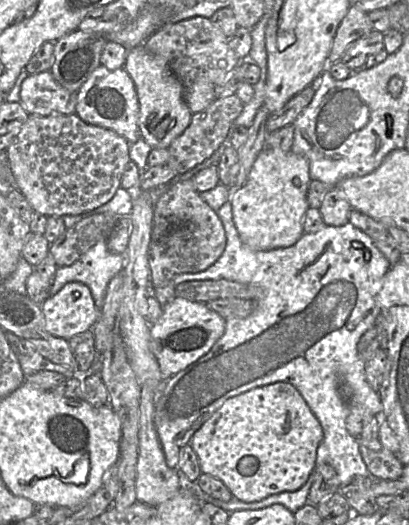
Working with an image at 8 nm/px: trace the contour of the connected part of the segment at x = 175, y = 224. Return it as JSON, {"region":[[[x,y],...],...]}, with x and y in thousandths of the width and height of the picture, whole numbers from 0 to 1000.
{"region":[[[467,341],[416,347],[413,360],[386,379],[374,394],[374,429],[362,472],[362,499],[374,549],[401,547],[421,531],[447,520],[499,516],[523,503],[553,470],[553,448],[540,419],[489,375]]]}

